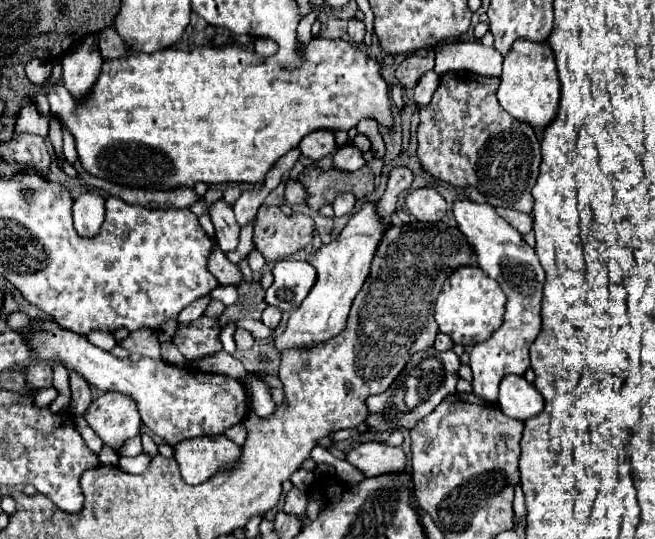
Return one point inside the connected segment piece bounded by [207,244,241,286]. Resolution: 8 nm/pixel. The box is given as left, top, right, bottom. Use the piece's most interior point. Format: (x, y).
(226, 273)

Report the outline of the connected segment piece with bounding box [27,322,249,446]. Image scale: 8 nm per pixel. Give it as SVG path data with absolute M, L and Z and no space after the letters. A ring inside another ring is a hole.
M35 322L31 328L35 332L27 336L27 344L33 348L35 356L51 362L61 360L67 370L79 372L89 384L97 386L99 390L117 390L133 398L139 406L143 424L153 434L163 438L169 446L197 436L223 434L233 424L239 424L243 420L243 414L249 412L249 406L245 404L245 386L229 376L209 374L195 368L177 368L153 358L139 358L137 362L129 358L121 360L93 346L85 336L75 336L73 332L67 332L53 322Z

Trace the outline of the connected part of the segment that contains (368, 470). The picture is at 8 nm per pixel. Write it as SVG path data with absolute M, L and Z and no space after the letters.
M365 442L347 454L347 460L355 468L363 468L365 476L399 474L407 468L407 456L401 446L389 446L385 442Z

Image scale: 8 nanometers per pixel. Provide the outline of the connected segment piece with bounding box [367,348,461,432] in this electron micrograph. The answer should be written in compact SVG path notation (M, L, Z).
M435 348L415 352L403 372L395 378L395 382L377 396L367 398L369 406L369 418L367 424L371 432L385 432L389 428L407 428L411 430L423 416L427 416L439 402L455 392L457 380L459 380L459 356L453 350L437 352Z

